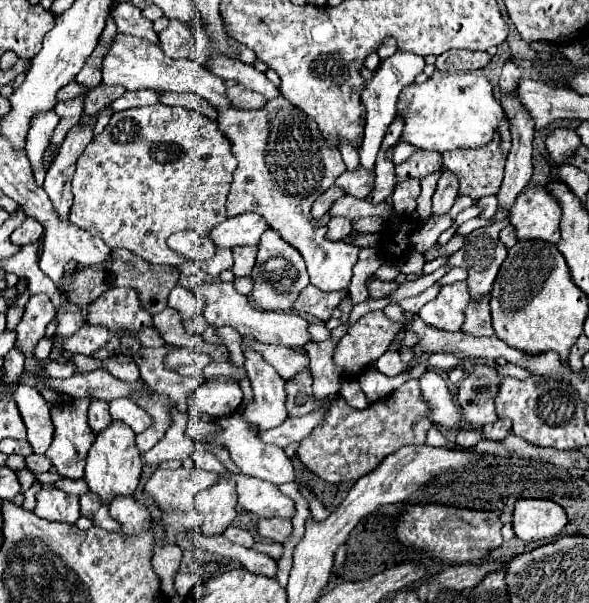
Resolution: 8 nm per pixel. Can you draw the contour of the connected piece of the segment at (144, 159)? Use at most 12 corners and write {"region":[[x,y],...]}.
{"region":[[161,103],[111,117],[69,221],[149,263],[227,219],[217,121]]}

